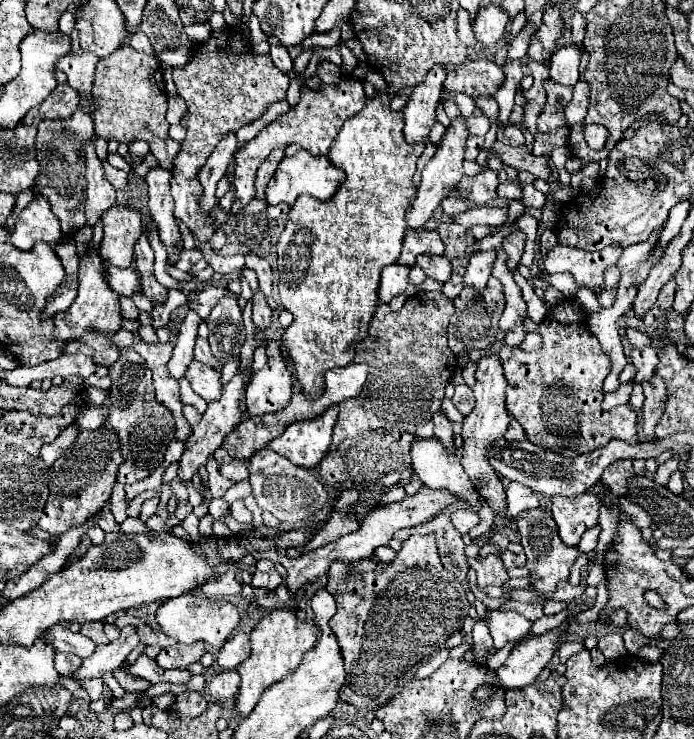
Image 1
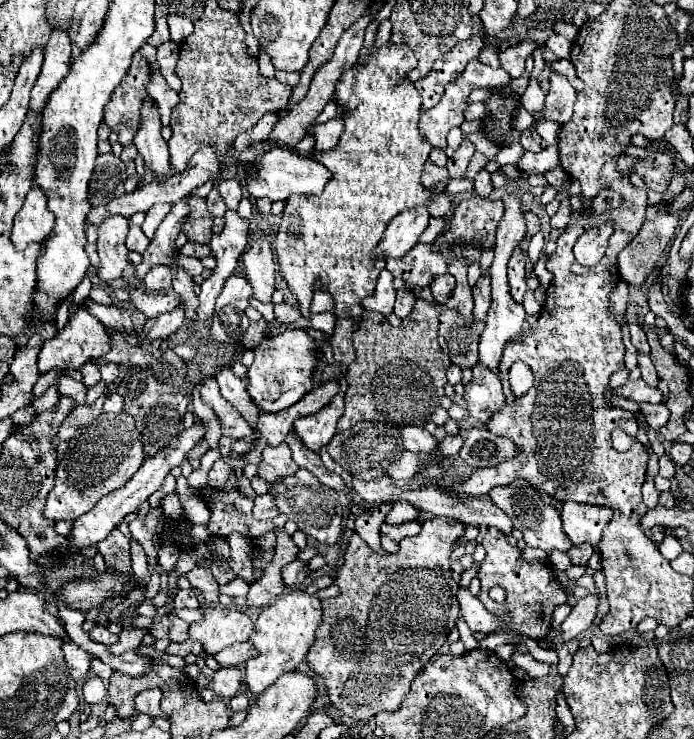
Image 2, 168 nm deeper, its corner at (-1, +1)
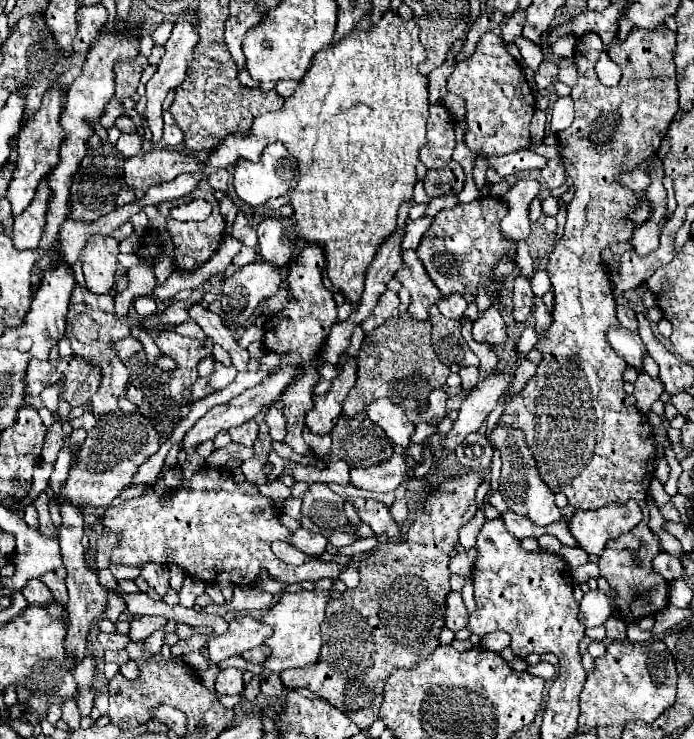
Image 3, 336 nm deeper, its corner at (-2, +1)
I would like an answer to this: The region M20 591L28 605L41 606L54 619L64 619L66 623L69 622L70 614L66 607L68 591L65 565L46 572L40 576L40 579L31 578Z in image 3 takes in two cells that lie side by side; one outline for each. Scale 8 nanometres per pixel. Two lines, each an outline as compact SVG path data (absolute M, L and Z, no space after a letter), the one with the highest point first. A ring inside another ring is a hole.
M65 565L57 568L56 570L51 570L51 572L46 572L40 576L40 580L49 587L51 593L55 600L58 600L59 604L66 607L68 602L68 591L66 589L66 568Z
M31 578L27 581L27 584L20 590L21 594L25 596L25 600L28 605L37 605L45 609L54 617L54 619L64 619L66 623L70 620L70 614L67 607L63 607L59 604L58 600L55 600L53 593L49 590L49 587L38 578Z

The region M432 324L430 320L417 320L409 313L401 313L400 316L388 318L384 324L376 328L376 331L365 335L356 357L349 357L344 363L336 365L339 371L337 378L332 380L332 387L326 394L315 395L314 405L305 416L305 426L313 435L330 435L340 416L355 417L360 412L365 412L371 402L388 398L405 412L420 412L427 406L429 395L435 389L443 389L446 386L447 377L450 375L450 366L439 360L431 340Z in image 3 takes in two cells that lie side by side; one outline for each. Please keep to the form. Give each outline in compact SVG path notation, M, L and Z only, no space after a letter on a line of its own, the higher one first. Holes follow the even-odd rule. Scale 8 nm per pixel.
M409 313L388 318L384 324L376 328L376 331L366 334L356 356L356 381L342 404L342 416L355 417L360 412L365 412L371 402L381 398L388 398L393 405L402 408L405 412L407 410L415 413L422 411L427 406L431 392L435 389L443 389L451 373L450 366L441 362L434 352L431 335L430 320L417 320Z
M349 357L336 367L339 375L332 380L332 387L323 396L315 395L313 408L305 416L305 426L316 436L330 435L342 416L342 404L356 381L356 357Z

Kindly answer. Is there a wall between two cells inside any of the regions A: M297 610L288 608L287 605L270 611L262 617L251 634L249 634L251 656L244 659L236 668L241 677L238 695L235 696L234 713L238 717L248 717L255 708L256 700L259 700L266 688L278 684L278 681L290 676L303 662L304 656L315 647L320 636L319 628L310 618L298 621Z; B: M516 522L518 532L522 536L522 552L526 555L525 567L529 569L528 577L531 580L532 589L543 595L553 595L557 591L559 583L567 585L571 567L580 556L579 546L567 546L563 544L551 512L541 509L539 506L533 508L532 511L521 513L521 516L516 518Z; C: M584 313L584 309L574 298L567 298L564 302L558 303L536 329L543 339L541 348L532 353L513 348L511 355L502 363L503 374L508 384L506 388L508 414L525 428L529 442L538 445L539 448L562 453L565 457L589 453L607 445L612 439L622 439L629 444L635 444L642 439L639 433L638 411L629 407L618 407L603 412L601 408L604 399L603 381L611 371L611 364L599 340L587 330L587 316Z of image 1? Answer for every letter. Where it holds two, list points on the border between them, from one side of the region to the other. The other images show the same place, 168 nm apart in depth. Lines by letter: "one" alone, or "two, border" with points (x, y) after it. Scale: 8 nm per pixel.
A: one
B: one
C: one

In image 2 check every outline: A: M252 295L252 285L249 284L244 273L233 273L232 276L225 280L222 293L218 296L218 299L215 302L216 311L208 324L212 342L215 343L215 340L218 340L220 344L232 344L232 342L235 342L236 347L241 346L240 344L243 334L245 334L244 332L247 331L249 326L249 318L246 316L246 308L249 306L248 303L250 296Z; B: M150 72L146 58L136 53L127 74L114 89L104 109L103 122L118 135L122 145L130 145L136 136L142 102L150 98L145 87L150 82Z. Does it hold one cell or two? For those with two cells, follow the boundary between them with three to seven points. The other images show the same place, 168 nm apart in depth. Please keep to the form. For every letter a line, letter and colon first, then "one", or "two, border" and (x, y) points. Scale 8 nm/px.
A: one
B: one

